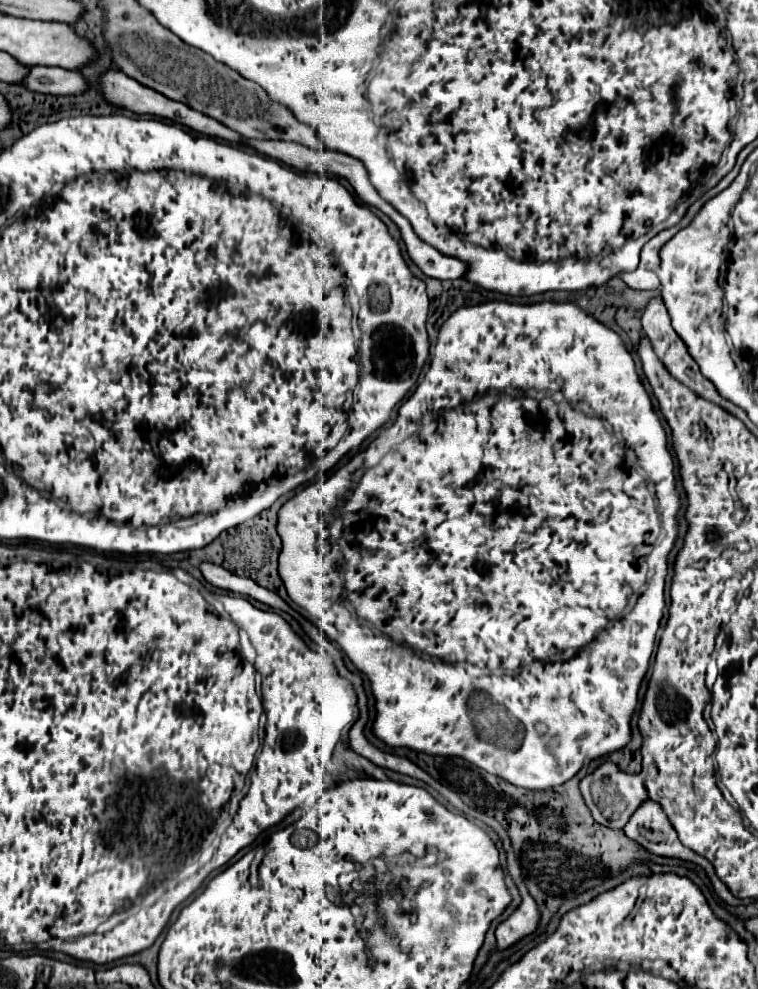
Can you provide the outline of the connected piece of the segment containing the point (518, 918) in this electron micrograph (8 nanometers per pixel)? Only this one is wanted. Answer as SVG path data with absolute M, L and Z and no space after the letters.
M522 895L522 905L496 929L498 951L512 947L516 941L532 935L540 925L540 909L532 895Z

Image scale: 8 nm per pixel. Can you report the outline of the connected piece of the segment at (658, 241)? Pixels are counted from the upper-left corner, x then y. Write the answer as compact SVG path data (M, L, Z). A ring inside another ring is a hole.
M680 227L666 229L666 231L658 233L654 239L650 239L650 241L644 245L644 249L642 249L642 261L660 261L660 257L658 257L660 247L662 247L668 239L672 239L672 237L678 233L678 229L680 229Z

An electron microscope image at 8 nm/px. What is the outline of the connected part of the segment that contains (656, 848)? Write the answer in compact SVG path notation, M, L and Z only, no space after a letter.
M654 801L642 803L642 807L630 817L628 825L624 827L624 833L654 855L690 861L690 863L696 863L698 867L702 867L704 871L712 871L712 867L706 859L698 857L694 851L690 851L688 847L684 847L678 841L662 807Z

